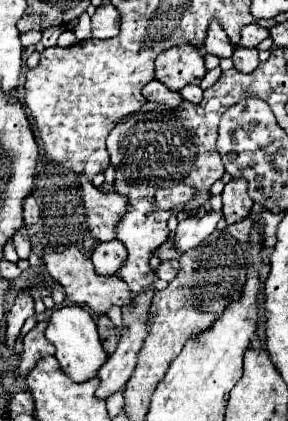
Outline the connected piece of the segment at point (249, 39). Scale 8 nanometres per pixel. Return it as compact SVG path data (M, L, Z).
M249 24L249 26L243 28L241 42L237 46L241 46L241 48L257 48L259 42L263 42L265 38L269 38L269 30L267 28L261 28L257 24Z

